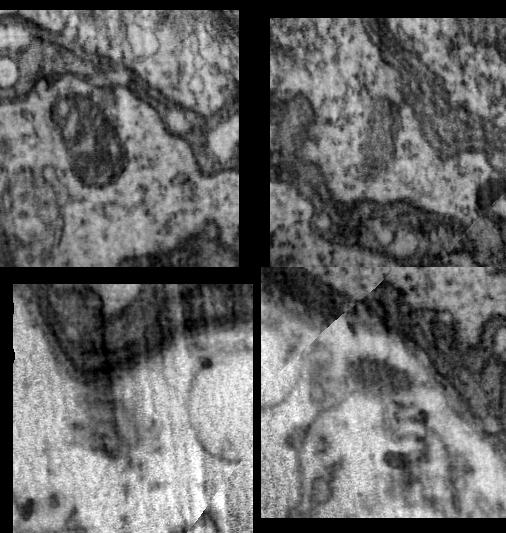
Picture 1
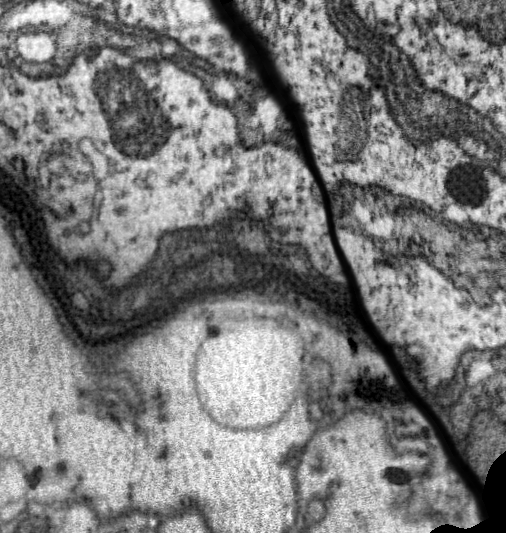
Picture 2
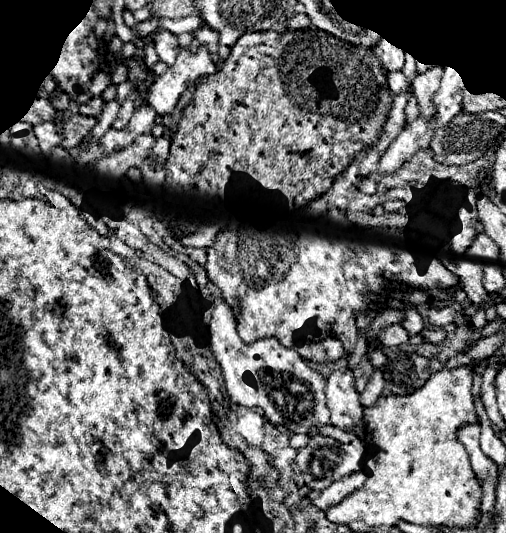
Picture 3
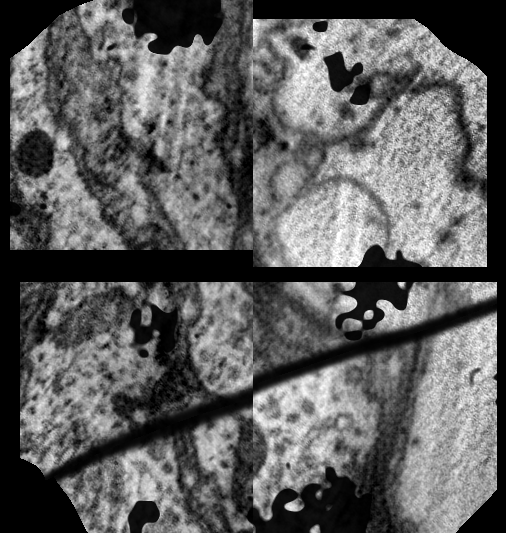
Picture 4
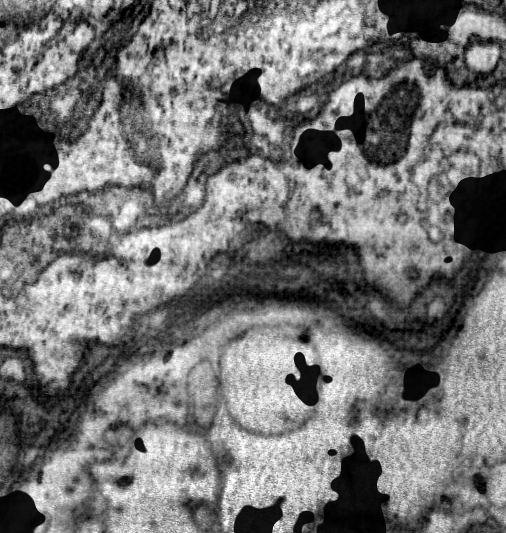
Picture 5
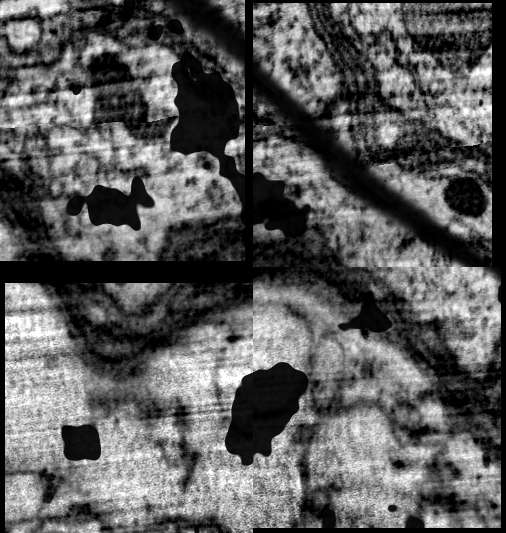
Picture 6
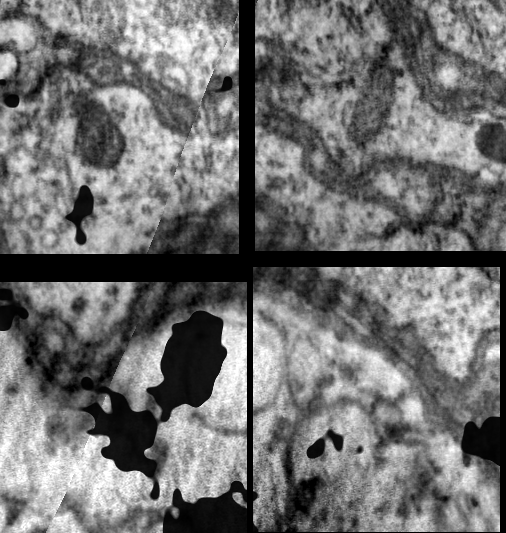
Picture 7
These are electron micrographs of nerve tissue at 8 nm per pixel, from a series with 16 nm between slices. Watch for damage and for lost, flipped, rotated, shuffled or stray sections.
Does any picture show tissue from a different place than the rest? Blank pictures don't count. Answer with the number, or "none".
3

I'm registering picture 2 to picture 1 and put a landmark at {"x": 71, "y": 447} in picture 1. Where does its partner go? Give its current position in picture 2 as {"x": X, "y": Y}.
{"x": 78, "y": 414}

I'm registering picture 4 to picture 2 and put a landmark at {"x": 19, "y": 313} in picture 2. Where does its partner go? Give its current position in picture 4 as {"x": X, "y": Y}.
{"x": 444, "y": 403}

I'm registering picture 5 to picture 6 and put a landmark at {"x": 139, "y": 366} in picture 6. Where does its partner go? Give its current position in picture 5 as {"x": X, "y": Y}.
{"x": 394, "y": 361}

